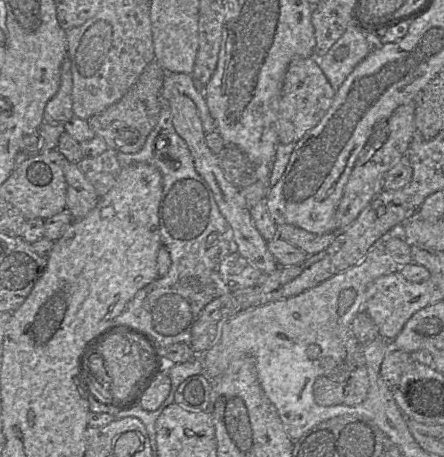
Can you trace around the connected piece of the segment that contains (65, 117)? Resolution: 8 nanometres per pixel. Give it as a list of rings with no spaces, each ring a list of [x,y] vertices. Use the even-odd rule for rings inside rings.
[[[65,57],[61,65],[60,87],[44,109],[44,122],[64,124],[74,117],[72,88],[71,62],[68,57]]]

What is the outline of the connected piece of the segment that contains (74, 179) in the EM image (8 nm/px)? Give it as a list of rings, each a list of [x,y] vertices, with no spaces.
[[[63,157],[63,170],[67,185],[66,210],[73,220],[80,220],[96,207],[99,197],[77,164]]]

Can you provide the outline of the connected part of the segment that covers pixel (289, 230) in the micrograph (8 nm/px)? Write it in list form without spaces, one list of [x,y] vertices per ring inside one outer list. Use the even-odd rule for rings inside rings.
[[[283,224],[278,226],[278,236],[307,255],[314,255],[330,245],[335,237],[335,232],[314,234],[294,225]]]

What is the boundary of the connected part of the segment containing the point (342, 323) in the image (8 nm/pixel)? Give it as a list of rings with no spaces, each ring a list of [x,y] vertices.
[[[384,238],[377,240],[360,262],[333,275],[319,285],[293,297],[258,306],[232,317],[224,325],[219,341],[202,355],[203,374],[213,380],[222,375],[234,360],[246,356],[254,357],[259,383],[275,406],[288,436],[293,441],[297,441],[307,431],[325,420],[346,414],[356,415],[352,413],[352,409],[357,408],[358,405],[322,406],[317,404],[313,386],[321,376],[335,382],[342,382],[348,378],[347,342],[356,315],[363,311],[367,288],[378,277],[398,269],[386,250]]]

